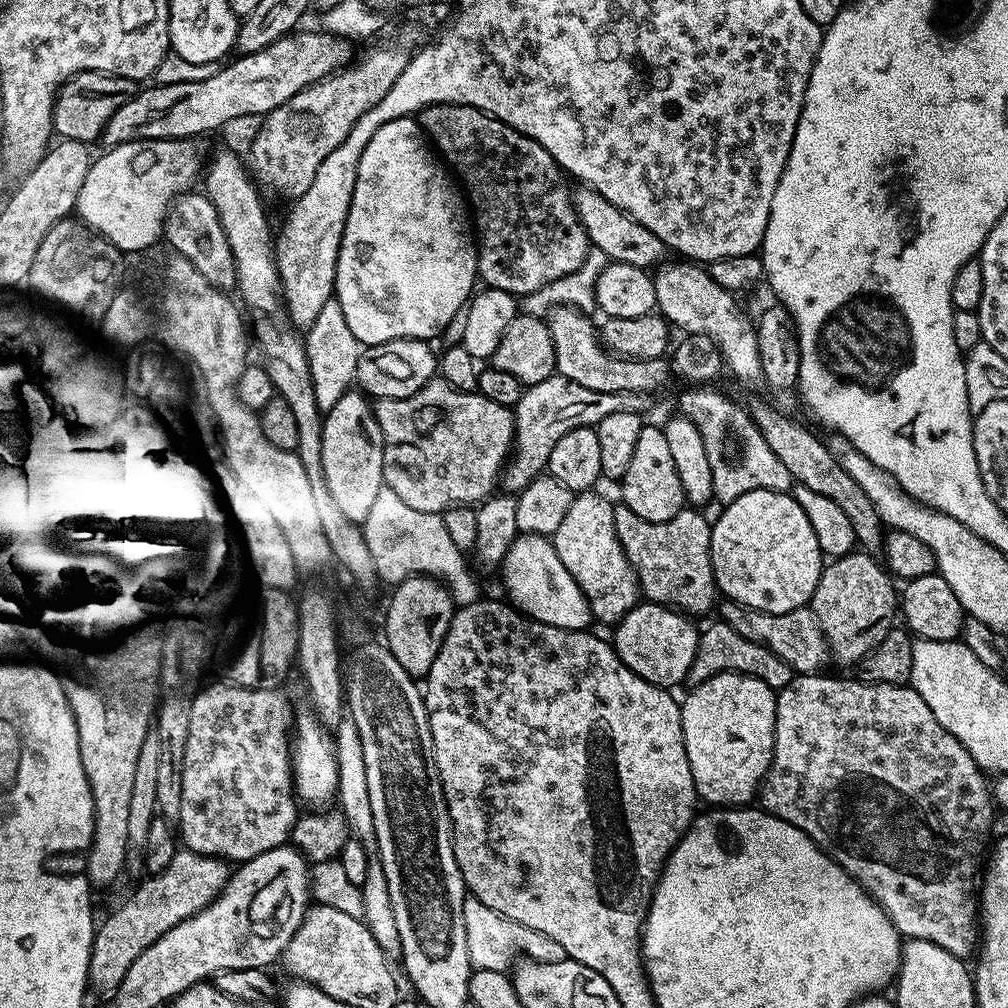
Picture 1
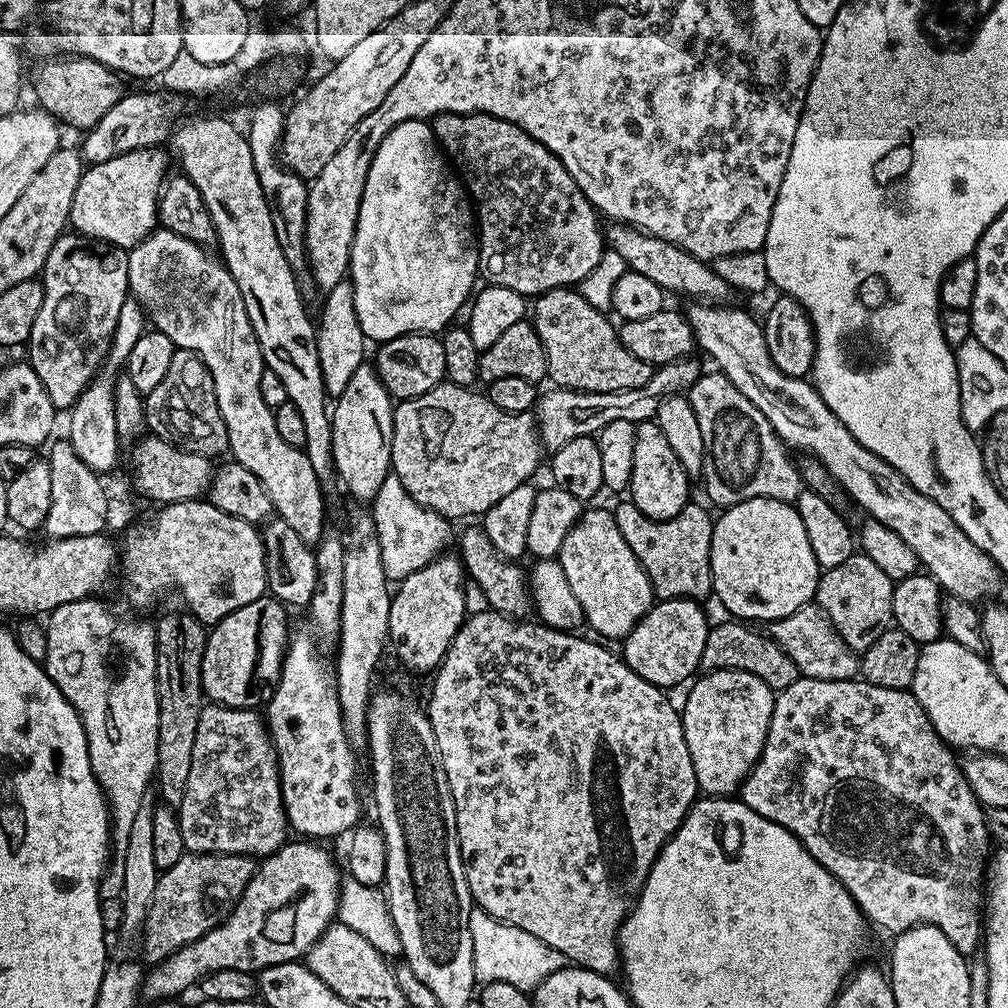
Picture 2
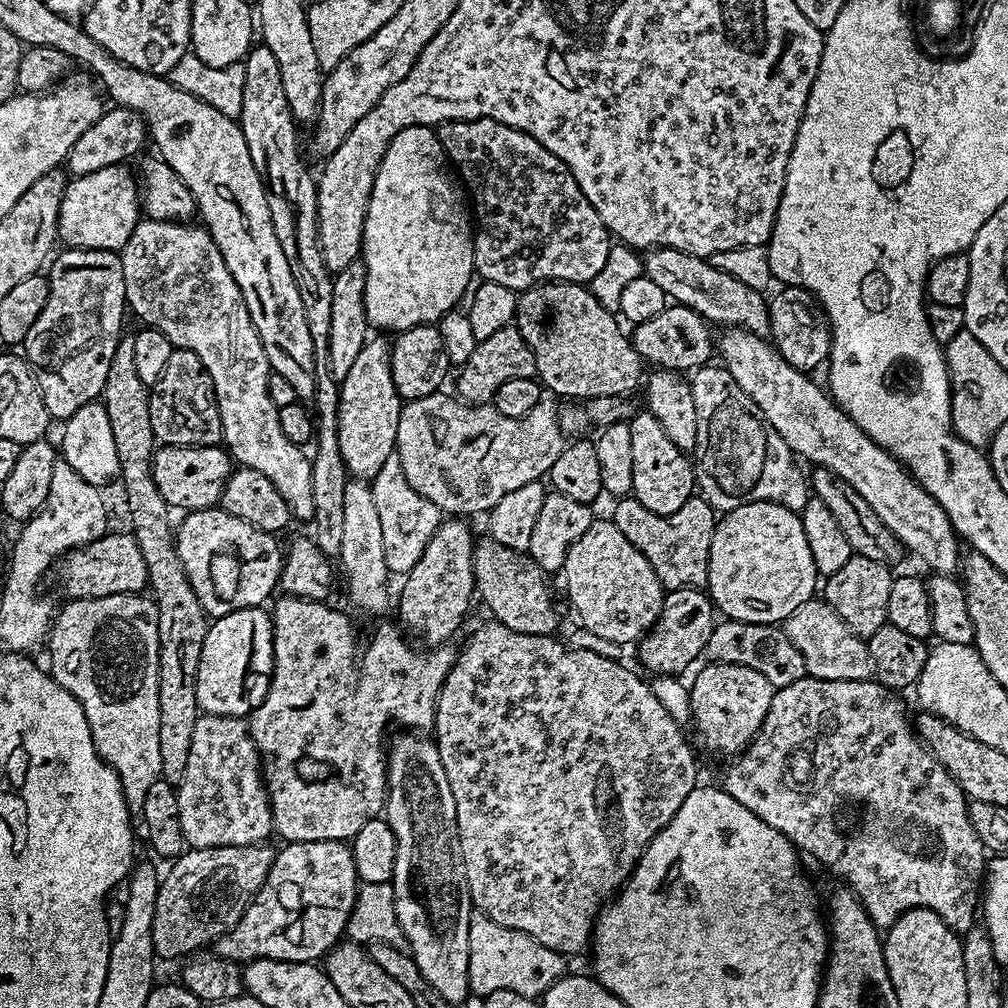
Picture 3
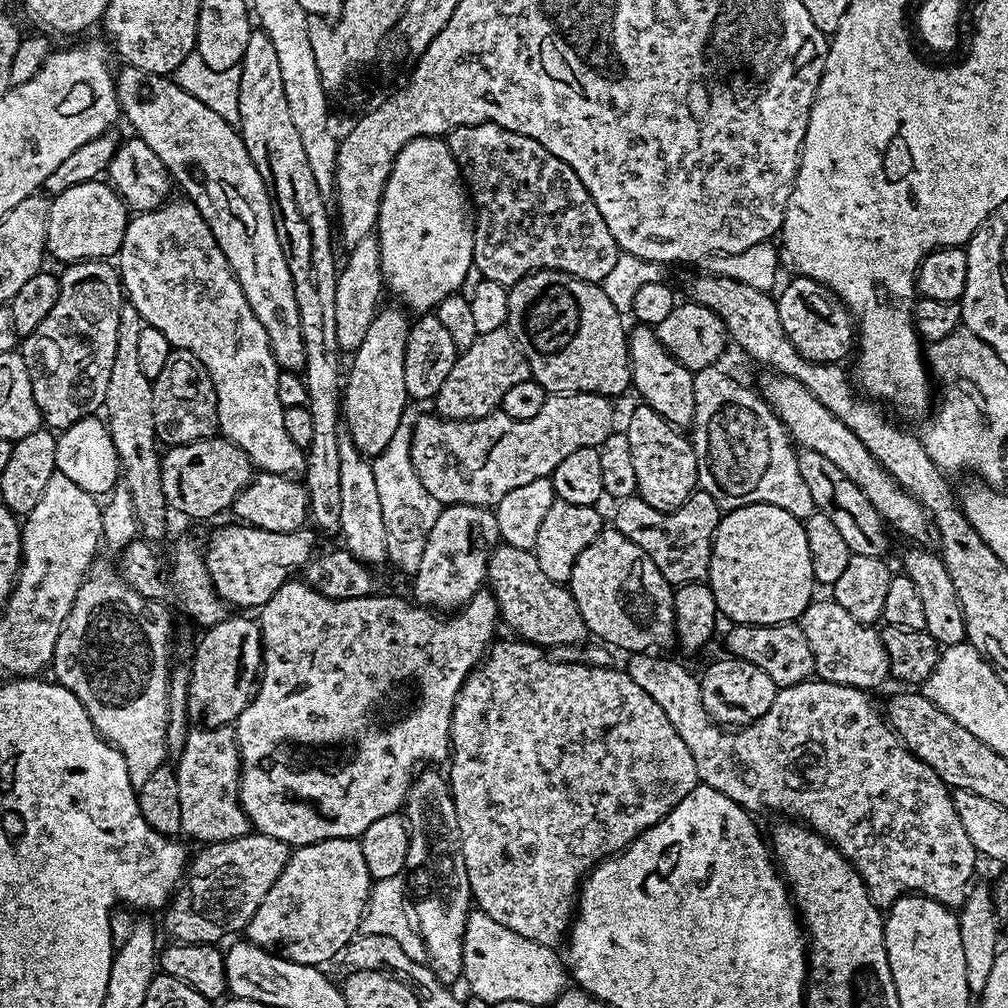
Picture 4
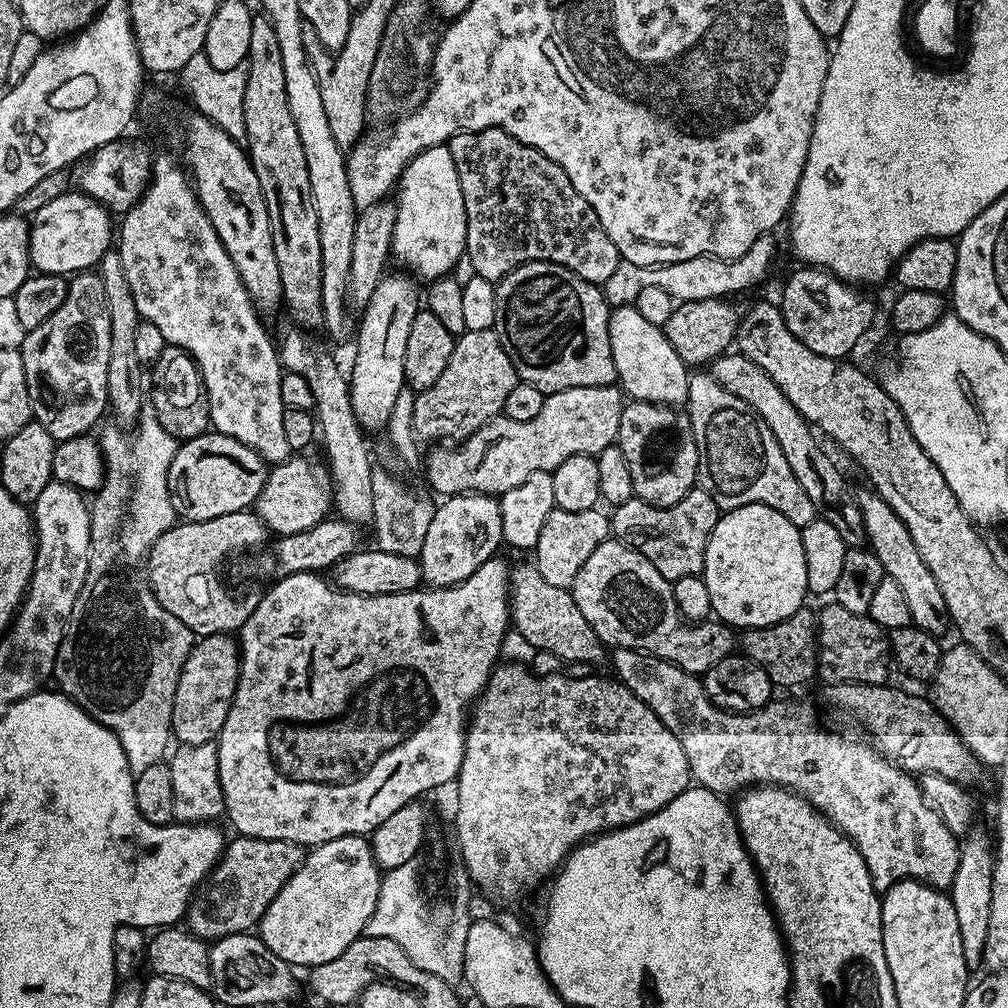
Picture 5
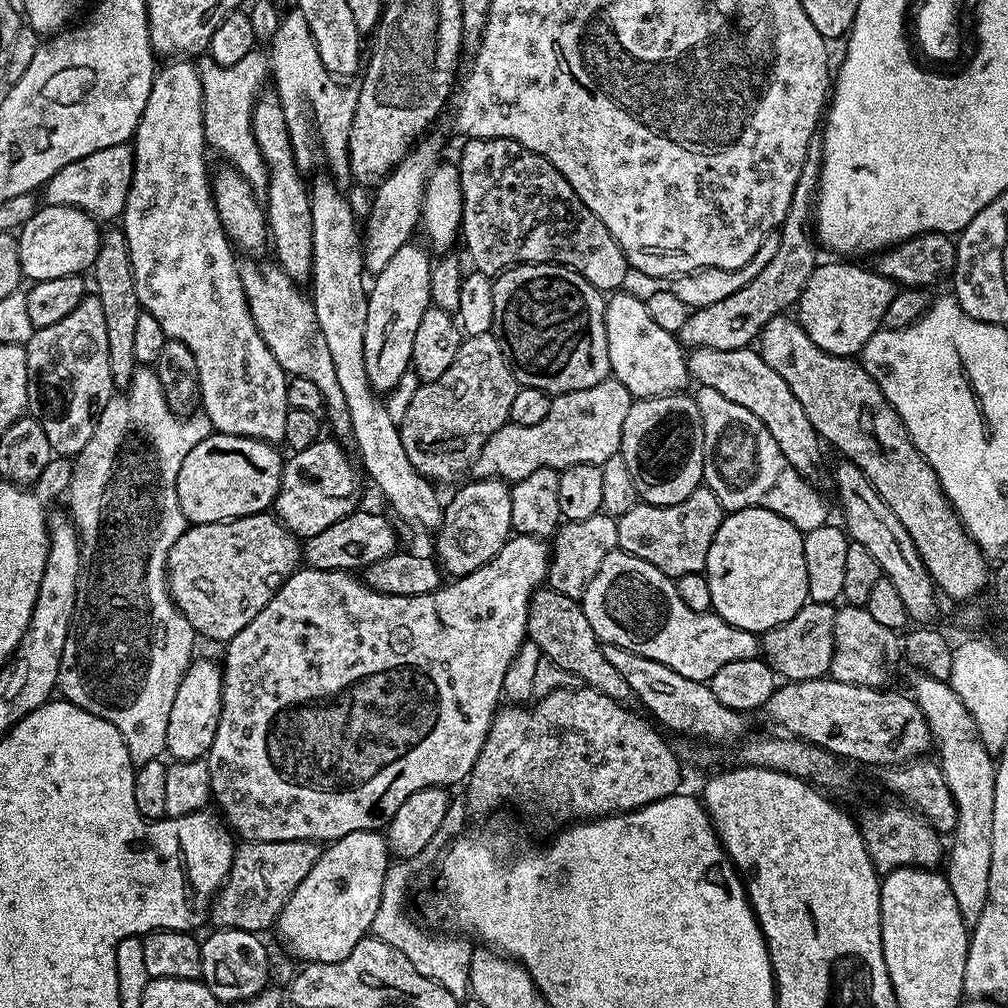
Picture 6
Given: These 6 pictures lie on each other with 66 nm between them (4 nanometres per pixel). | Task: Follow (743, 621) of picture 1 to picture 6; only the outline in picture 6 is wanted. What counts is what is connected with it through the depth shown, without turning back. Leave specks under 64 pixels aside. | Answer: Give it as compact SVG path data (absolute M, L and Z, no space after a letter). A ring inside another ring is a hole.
M843 607L836 608L831 679L846 682L850 686L884 688L900 660L902 664L901 637L893 629L881 626L868 612L867 607Z

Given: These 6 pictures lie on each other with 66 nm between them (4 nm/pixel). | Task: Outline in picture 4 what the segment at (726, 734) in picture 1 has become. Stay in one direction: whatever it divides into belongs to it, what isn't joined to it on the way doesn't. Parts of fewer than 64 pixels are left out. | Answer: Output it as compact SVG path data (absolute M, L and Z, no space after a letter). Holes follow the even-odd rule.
M735 658L716 660L704 676L699 677L700 700L708 711L709 717L721 726L743 726L753 724L766 710L770 710L770 702L774 702L777 686L766 670L758 670L758 666L750 666L750 662Z

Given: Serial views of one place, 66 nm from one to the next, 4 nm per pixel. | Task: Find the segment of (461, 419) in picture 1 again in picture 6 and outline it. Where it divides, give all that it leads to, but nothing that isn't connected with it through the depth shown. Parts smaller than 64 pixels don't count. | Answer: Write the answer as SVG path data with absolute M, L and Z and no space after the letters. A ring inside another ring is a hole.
M614 378L598 382L598 386L590 386L590 390L574 390L552 396L550 414L542 418L535 426L518 426L511 422L501 426L494 435L482 446L478 458L473 462L470 472L475 479L490 480L499 478L505 482L515 482L522 478L530 478L534 470L555 468L563 470L575 464L604 464L606 458L617 455L622 442L622 426L626 422L626 413L633 402L630 390L622 386Z

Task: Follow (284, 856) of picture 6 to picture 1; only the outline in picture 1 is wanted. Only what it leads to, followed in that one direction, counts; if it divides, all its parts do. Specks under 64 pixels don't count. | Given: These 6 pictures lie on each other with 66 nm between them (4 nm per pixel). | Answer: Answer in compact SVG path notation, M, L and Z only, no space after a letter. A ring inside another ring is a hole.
M177 850L164 872L149 875L149 880L97 927L88 967L91 991L115 993L126 970L130 970L135 960L158 938L174 930L174 926L197 916L215 902L227 887L229 877L230 868L225 861L197 852Z

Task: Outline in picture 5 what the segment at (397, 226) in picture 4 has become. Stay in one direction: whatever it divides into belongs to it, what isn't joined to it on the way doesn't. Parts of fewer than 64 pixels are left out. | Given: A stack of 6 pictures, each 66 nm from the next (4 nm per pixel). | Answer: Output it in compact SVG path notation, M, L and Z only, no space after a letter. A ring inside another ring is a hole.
M439 144L419 152L404 167L395 196L396 221L392 235L395 263L397 260L404 267L401 269L424 282L447 277L453 271L451 268L466 256L466 202L458 182L458 166L454 166L448 145Z

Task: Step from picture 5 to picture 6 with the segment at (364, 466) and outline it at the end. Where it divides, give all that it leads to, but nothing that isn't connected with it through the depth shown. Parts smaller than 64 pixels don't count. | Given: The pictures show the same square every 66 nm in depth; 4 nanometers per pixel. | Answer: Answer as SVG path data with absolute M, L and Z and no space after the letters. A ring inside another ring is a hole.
M269 262L259 272L252 264L240 264L240 277L244 288L254 291L248 295L252 317L256 328L262 334L270 354L282 366L282 370L289 376L307 378L314 382L318 390L322 390L322 398L326 405L326 420L332 423L332 428L337 437L348 438L352 435L350 414L347 413L346 399L343 397L338 377L334 370L334 361L330 356L326 339L315 318L315 306L307 295L299 292L297 283L290 279L275 263Z

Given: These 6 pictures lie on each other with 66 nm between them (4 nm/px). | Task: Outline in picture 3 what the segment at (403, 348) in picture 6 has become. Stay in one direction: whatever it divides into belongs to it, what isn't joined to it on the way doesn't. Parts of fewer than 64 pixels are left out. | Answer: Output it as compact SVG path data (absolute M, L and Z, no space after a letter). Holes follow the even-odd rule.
M383 335L374 336L366 340L344 380L339 381L338 402L338 446L342 446L344 465L355 479L369 482L382 469L386 458L396 451L398 418L402 407L392 377L389 341L384 341Z

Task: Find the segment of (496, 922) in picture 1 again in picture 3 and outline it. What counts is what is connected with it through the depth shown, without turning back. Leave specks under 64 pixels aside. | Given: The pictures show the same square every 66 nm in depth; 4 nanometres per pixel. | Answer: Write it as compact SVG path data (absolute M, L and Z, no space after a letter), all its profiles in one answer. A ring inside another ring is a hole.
M473 911L470 920L470 962L468 986L473 995L486 996L494 990L510 989L524 997L541 997L556 980L565 975L565 957L542 946L521 931L502 927L483 912Z

